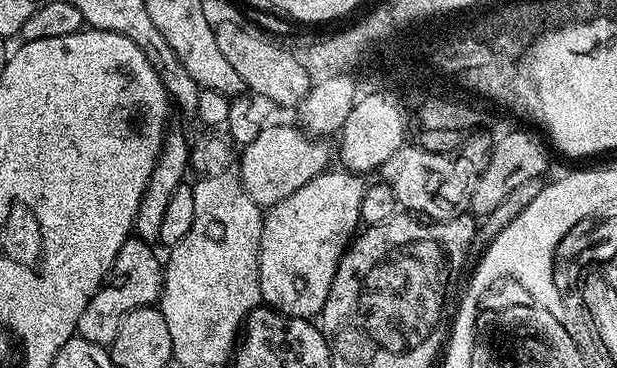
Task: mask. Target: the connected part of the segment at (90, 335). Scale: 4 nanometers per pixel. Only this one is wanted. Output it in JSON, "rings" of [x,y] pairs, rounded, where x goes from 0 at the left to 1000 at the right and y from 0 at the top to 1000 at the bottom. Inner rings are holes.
{"rings":[[[222,647],[204,652],[201,668],[194,668],[194,690],[188,690],[188,712],[182,712],[182,734],[172,747],[172,764],[159,780],[156,799],[149,799],[143,832],[136,832],[136,853],[130,853],[125,910],[136,916],[143,929],[175,940],[185,927],[188,908],[194,908],[194,875],[201,875],[201,864],[214,853],[214,842],[241,837],[258,823],[263,802],[266,717],[259,696],[256,707],[254,690],[243,674],[248,671],[238,655]]]}

